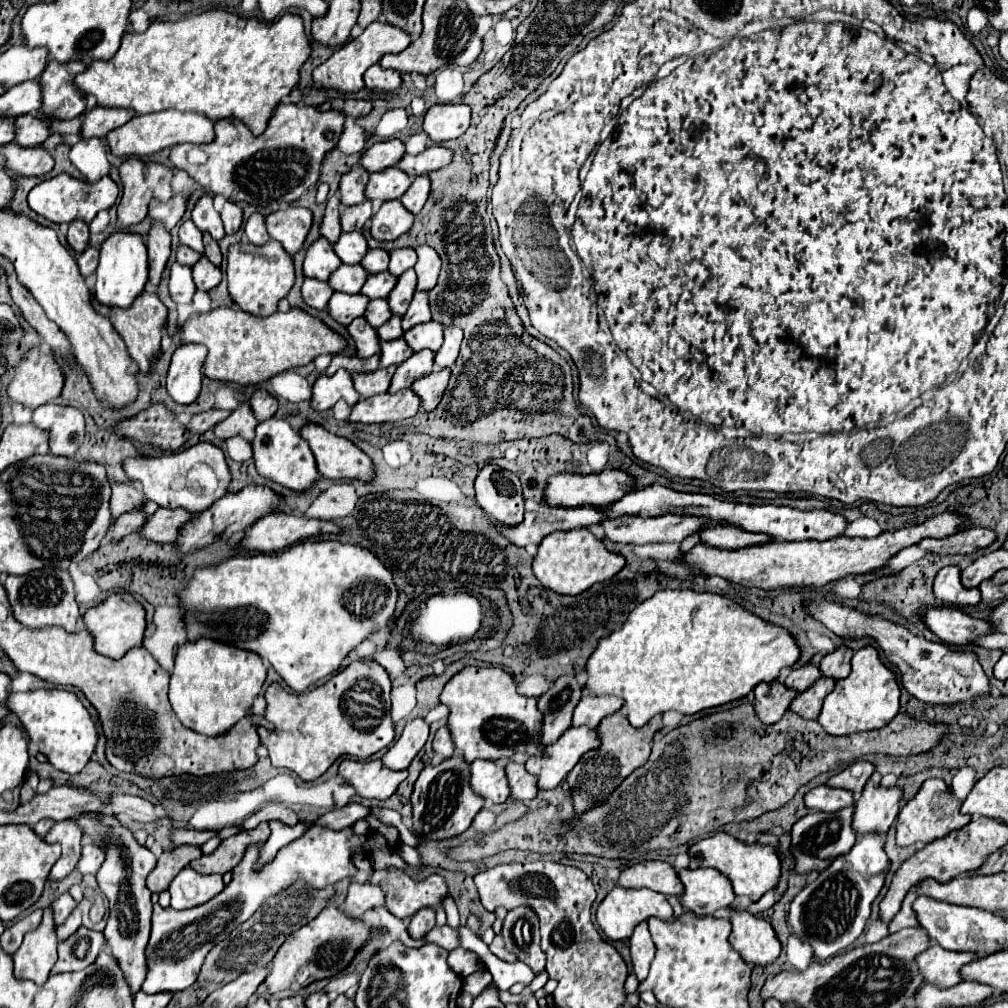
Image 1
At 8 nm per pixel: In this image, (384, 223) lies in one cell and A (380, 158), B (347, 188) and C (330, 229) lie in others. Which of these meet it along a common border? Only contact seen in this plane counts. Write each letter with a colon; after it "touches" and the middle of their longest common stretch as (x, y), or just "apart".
A: apart
B: apart
C: apart

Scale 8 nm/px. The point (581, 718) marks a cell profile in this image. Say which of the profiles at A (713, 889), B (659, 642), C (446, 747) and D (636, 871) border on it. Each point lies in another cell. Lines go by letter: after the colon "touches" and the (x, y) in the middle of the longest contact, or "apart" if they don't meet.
A: apart
B: touches (608, 694)
C: apart
D: apart

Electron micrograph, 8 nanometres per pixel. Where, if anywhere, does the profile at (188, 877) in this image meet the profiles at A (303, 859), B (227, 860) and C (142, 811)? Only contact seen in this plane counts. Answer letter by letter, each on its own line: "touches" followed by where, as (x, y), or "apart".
A: touches (197, 905)
B: touches (202, 873)
C: apart

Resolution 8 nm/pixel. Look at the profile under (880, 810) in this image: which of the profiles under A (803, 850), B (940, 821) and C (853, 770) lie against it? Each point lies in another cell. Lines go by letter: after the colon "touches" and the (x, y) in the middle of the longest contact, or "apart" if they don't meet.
A: touches (852, 821)
B: touches (898, 813)
C: touches (862, 789)

